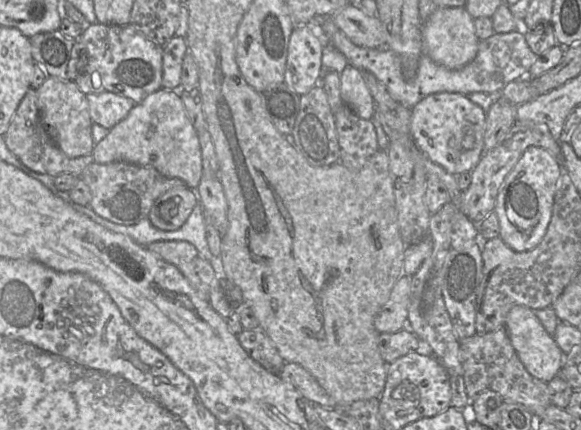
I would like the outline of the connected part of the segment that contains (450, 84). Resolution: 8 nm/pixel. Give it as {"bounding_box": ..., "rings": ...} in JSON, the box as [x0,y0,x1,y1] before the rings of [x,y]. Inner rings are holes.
{"bounding_box":[318,17,538,108],"rings":[[[327,17],[318,31],[326,43],[330,43],[345,56],[350,66],[372,73],[384,85],[392,99],[407,108],[412,108],[430,94],[440,92],[464,95],[475,92],[499,93],[509,82],[525,78],[538,57],[529,48],[525,36],[518,31],[494,32],[490,37],[479,40],[475,58],[458,69],[449,69],[437,64],[423,52],[415,76],[407,79],[403,75],[397,54],[388,48],[365,48],[355,45],[336,27],[332,17]]]}

